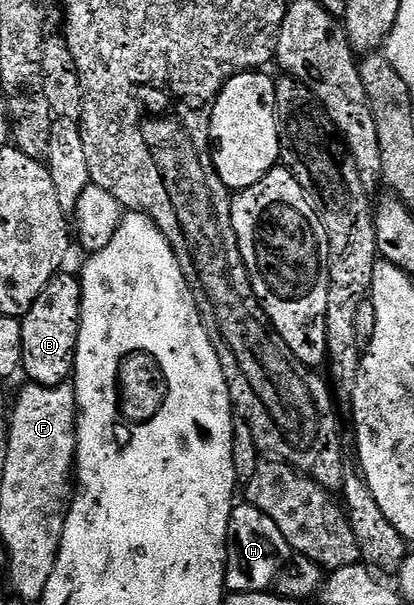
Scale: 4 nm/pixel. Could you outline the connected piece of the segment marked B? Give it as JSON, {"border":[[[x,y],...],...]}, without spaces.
{"border":[[[58,273],[39,293],[35,305],[21,316],[21,371],[30,383],[60,387],[70,382],[81,328],[81,280],[76,274]]]}

